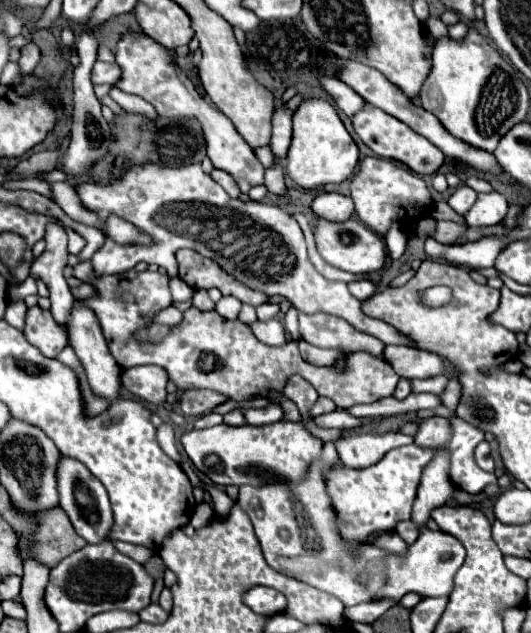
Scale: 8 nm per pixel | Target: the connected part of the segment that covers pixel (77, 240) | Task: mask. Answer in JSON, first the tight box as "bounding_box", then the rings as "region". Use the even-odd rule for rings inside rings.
{"bounding_box":[64,226,86,254],"region":[[[64,226],[64,230],[68,234],[68,254],[78,254],[84,248],[86,240],[78,232],[74,232],[72,228],[68,228],[68,226]]]}

